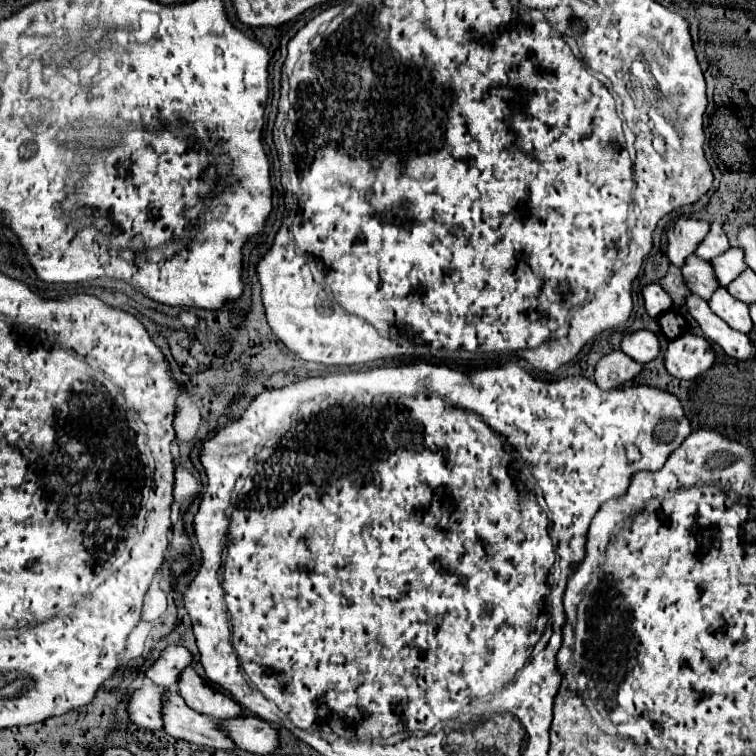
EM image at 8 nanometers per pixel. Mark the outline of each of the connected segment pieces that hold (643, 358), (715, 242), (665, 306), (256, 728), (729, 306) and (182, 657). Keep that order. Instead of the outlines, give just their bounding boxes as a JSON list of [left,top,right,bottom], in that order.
[[620,331,660,363],[696,223,730,261],[642,283,674,317],[222,715,282,755],[708,289,754,333],[146,647,194,687]]

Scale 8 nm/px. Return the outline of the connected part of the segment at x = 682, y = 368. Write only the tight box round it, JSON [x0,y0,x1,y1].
[666,333,716,381]

